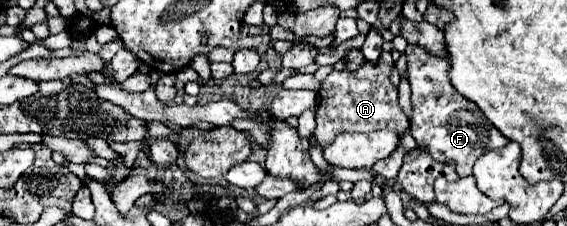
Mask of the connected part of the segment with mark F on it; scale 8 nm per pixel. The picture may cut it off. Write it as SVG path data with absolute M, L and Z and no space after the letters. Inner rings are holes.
M408 45L406 47L406 59L408 59L408 75L412 85L412 135L418 143L428 145L428 153L440 161L448 163L452 161L456 167L458 177L472 175L474 161L482 157L488 151L502 149L508 145L508 139L486 119L486 115L470 103L466 97L462 97L452 83L448 81L448 59L432 59L422 47ZM458 111L468 111L468 119L454 119Z

